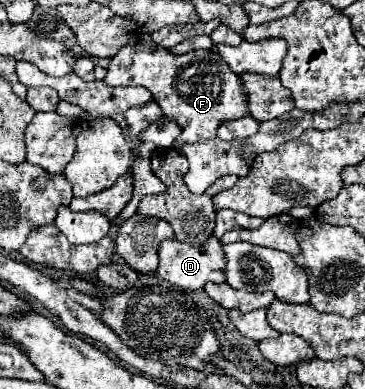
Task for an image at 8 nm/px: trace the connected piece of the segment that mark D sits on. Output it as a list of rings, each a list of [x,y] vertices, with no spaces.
[[[212,235],[202,245],[190,245],[182,243],[178,239],[164,239],[158,247],[158,269],[154,271],[154,277],[164,279],[172,285],[178,285],[182,289],[202,289],[206,281],[224,283],[224,267],[226,267],[226,255],[222,253],[222,243]]]

